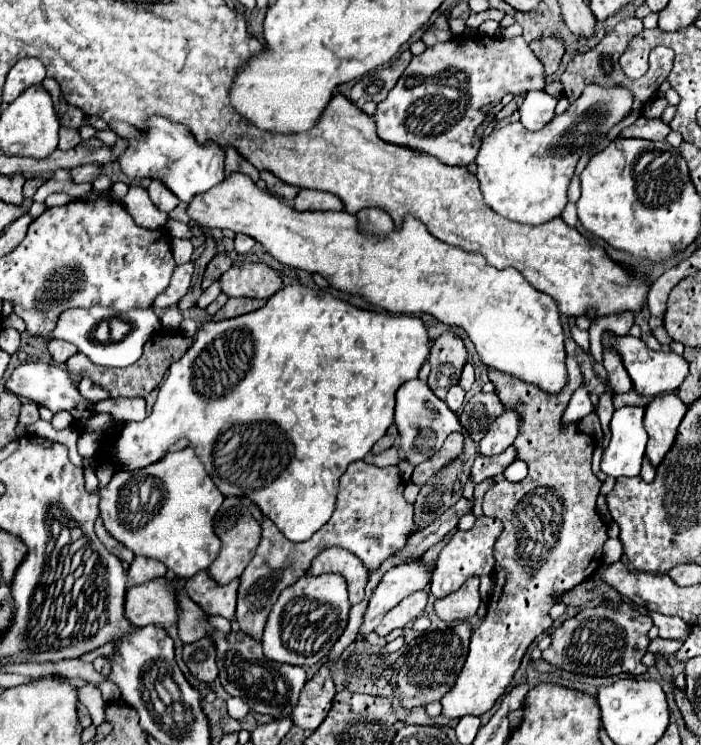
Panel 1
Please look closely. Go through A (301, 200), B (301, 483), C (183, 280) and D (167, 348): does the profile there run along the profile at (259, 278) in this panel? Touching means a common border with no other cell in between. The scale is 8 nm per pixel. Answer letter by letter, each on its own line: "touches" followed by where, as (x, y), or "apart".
A: apart
B: touches (274, 293)
C: apart
D: apart

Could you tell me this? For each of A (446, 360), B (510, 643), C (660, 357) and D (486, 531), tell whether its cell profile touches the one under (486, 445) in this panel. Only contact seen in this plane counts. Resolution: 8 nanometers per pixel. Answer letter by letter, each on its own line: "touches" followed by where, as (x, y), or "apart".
A: apart
B: touches (518, 416)
C: apart
D: apart

